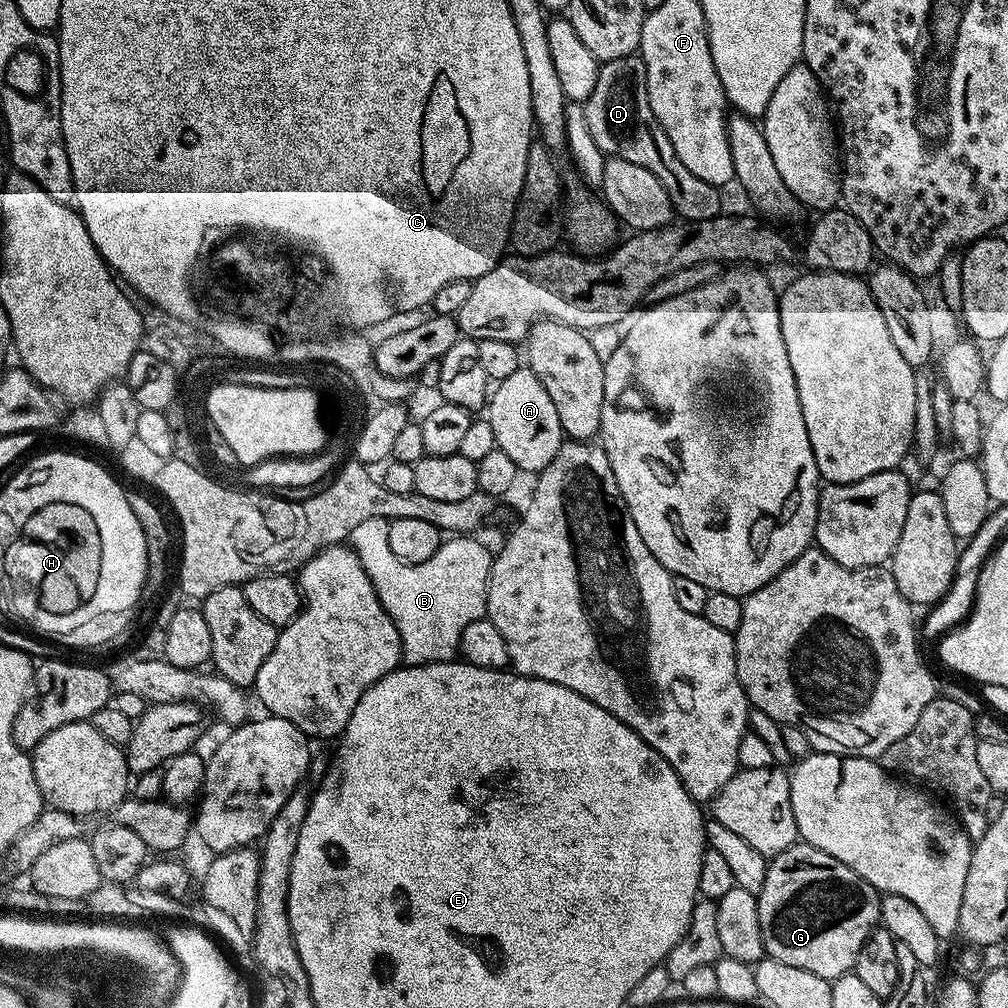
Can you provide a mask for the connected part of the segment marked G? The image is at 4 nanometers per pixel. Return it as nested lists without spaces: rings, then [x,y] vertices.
[[[803,842],[790,845],[769,859],[766,882],[756,898],[765,957],[786,962],[786,966],[798,966],[798,970],[810,970],[810,974],[818,974],[818,978],[829,982],[849,975],[858,950],[862,950],[866,938],[880,924],[880,898],[881,893],[870,882],[838,862],[838,858]]]

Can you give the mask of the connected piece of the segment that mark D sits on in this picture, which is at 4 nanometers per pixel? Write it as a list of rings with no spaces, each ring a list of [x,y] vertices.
[[[639,54],[614,58],[603,61],[599,70],[593,93],[583,105],[586,126],[590,126],[590,138],[598,142],[605,157],[621,156],[626,158],[626,162],[634,162],[634,166],[646,166],[646,170],[650,170],[650,174],[666,186],[666,194],[670,196],[677,217],[695,222],[721,215],[717,185],[694,178],[694,174],[682,166],[678,154],[674,154],[674,146],[670,146],[670,138],[666,138],[666,130],[658,126],[654,110],[650,110],[644,59]]]

